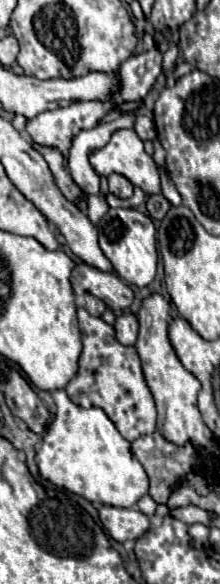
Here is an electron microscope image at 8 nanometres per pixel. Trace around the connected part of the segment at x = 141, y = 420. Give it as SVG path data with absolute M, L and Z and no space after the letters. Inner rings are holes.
M85 308L77 310L79 316L79 330L83 338L83 354L79 360L79 372L65 388L67 396L83 408L97 406L101 408L111 422L117 426L119 434L133 442L139 436L153 434L157 410L151 396L151 390L147 388L147 382L143 378L141 362L137 356L135 346L123 346L115 338L115 330L105 324L101 318L91 316Z

